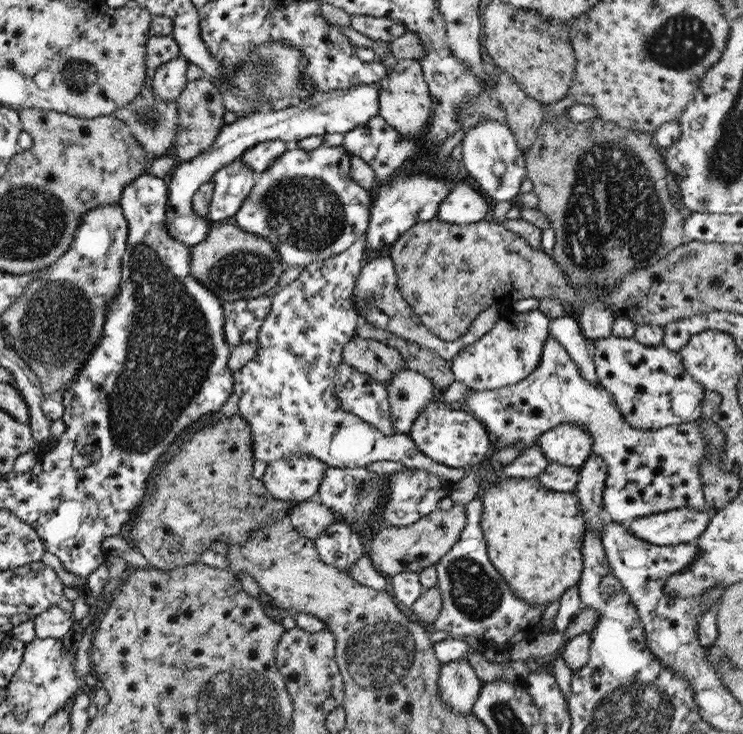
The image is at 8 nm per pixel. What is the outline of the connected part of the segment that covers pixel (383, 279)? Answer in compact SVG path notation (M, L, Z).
M379 250L375 256L370 257L368 261L364 262L359 272L355 284L354 302L358 311L358 318L361 322L374 324L382 330L388 330L390 334L412 342L416 348L424 348L430 350L434 354L438 354L442 360L451 362L454 356L457 356L466 346L474 344L486 334L490 333L494 323L500 319L498 309L496 306L488 307L483 310L478 317L473 321L470 328L462 337L454 341L444 341L440 337L434 336L426 326L422 326L419 319L416 317L412 307L404 300L397 285L397 274L393 260L389 258L388 250Z

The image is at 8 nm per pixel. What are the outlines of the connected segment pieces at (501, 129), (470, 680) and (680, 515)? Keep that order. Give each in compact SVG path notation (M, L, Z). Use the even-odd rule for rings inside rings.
M482 121L465 133L461 144L461 170L482 194L490 196L496 203L502 203L511 201L519 193L522 181L527 176L527 164L507 125L496 121Z
M452 660L441 665L439 693L441 699L455 711L473 714L478 693L483 682L467 660Z
M686 507L634 519L628 529L635 537L659 547L675 547L677 544L695 542L706 530L711 515L711 511Z

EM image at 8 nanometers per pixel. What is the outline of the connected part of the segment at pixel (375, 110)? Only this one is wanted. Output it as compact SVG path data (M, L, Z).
M377 83L352 86L346 90L331 90L315 93L298 106L290 106L279 111L264 110L248 117L238 117L233 124L224 125L208 150L186 162L178 162L173 169L167 186L165 223L169 234L178 242L194 246L204 240L210 230L209 221L193 207L193 196L197 189L211 180L218 170L234 162L260 142L282 140L290 145L309 136L324 134L345 134L353 128L366 125L379 116L379 88Z

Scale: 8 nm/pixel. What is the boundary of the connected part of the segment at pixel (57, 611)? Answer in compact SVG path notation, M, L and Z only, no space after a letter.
M56 604L36 615L32 624L36 639L62 640L65 634L70 631L74 621L71 620L71 616L66 611L60 609Z

